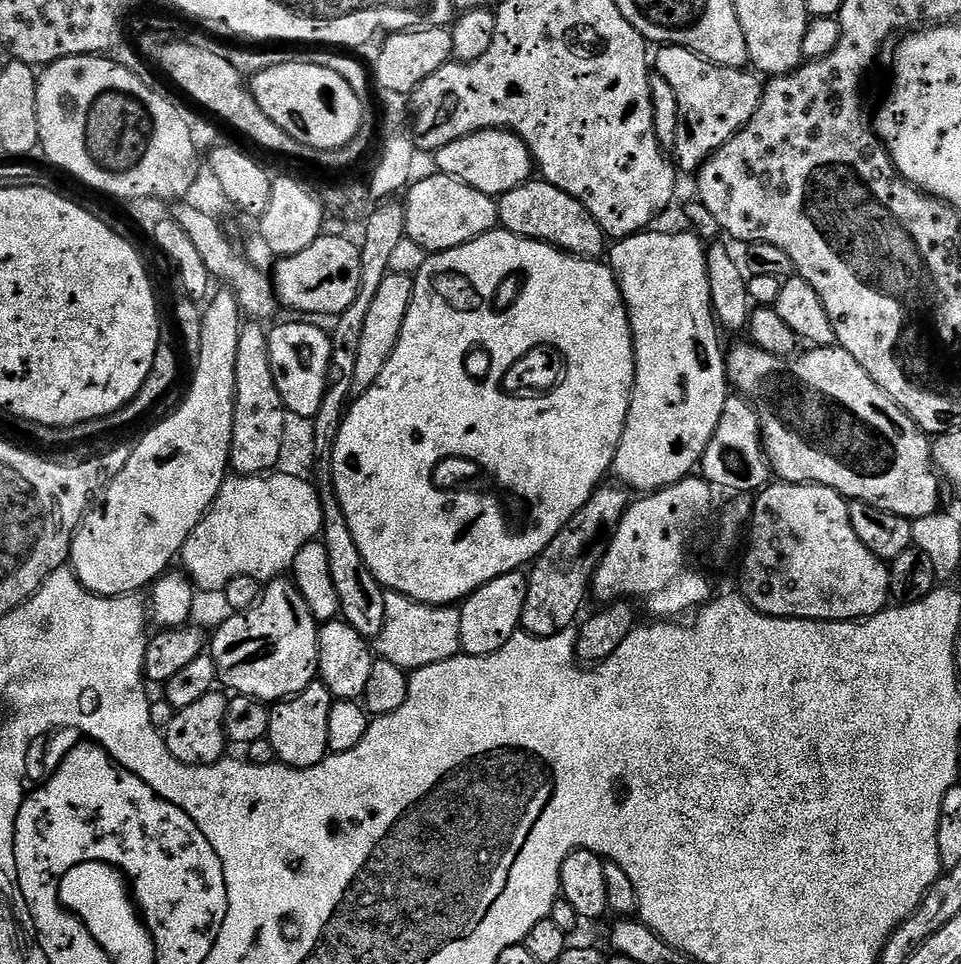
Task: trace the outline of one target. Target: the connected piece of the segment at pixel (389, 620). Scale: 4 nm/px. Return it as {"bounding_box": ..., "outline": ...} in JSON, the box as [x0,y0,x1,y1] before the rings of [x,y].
{"bounding_box":[374,590,462,672],"outline":[[[386,590],[383,597],[386,620],[382,634],[374,642],[379,657],[393,662],[405,671],[413,672],[459,655],[462,647],[461,616],[457,607],[418,603],[417,600],[390,590]]]}

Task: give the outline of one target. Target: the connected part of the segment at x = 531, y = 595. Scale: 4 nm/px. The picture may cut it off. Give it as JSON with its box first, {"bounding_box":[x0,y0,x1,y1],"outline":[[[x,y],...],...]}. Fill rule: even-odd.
{"bounding_box":[519,482,629,636],"outline":[[[616,482],[601,484],[586,506],[562,526],[558,538],[554,538],[554,542],[536,557],[527,573],[528,589],[519,625],[529,636],[553,636],[577,623],[576,615],[584,599],[589,599],[596,567],[607,552],[608,543],[618,530],[629,503],[629,489]]]}

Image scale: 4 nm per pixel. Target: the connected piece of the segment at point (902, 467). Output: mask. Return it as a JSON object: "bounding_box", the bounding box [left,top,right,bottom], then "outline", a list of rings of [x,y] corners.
{"bounding_box":[726,342,942,521],"outline":[[[745,342],[745,344],[734,345],[732,349],[729,347],[726,352],[729,385],[756,407],[758,422],[760,423],[760,436],[764,440],[764,452],[768,455],[768,461],[772,463],[773,473],[783,483],[821,484],[834,490],[849,502],[861,500],[870,506],[878,506],[878,510],[886,510],[890,514],[905,516],[910,521],[937,512],[941,507],[940,488],[942,489],[942,481],[936,471],[936,465],[932,462],[932,446],[926,433],[872,381],[870,374],[866,374],[866,370],[862,370],[862,366],[858,366],[858,362],[854,362],[854,358],[850,358],[850,354],[844,348],[833,346],[804,351],[808,352],[802,353],[803,351],[801,351],[795,358],[785,358],[762,350],[756,344]]]}

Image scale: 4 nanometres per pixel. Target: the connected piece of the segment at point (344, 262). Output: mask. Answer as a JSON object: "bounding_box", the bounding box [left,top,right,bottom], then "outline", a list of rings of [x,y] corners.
{"bounding_box":[274,234,360,318],"outline":[[[322,234],[306,250],[275,261],[274,287],[277,301],[296,312],[309,312],[309,317],[331,316],[336,318],[347,310],[359,292],[360,249],[344,236]]]}

